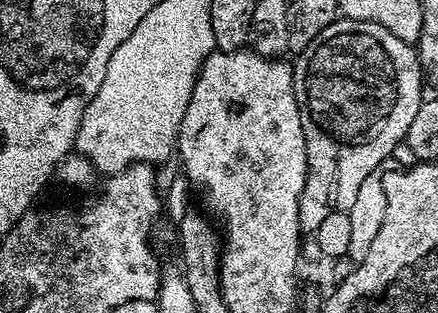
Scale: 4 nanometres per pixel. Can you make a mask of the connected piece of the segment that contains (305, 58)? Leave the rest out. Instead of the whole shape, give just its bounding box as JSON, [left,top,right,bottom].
[292,16,422,232]

